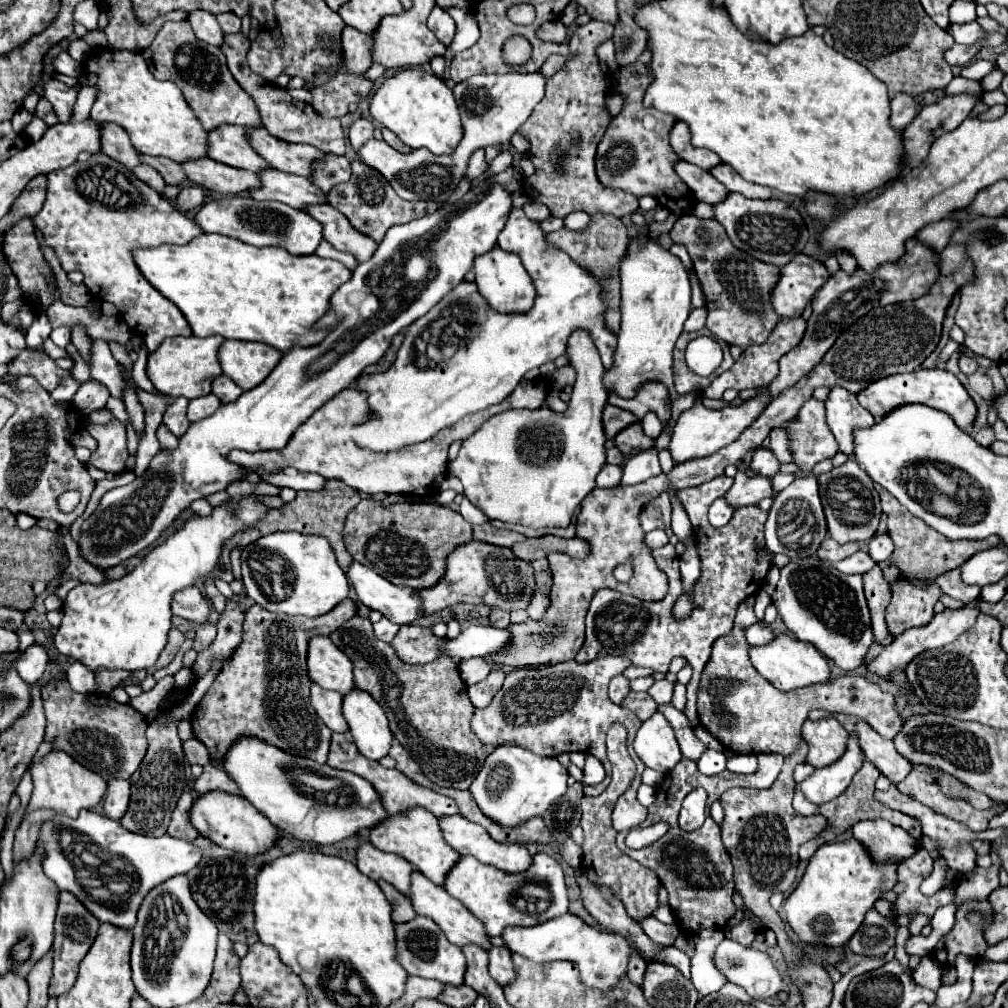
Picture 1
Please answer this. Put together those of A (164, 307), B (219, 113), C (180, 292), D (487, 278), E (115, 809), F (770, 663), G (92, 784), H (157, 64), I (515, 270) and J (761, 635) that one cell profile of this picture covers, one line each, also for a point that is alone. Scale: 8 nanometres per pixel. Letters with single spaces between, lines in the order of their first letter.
A
B H
C
D I
E
F
G
J

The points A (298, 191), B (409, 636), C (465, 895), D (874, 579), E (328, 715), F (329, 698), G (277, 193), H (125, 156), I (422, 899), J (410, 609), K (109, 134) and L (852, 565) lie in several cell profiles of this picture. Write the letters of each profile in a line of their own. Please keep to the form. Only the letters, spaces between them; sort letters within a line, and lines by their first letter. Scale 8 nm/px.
A G
B
C
D
E F
H K
I
J
L

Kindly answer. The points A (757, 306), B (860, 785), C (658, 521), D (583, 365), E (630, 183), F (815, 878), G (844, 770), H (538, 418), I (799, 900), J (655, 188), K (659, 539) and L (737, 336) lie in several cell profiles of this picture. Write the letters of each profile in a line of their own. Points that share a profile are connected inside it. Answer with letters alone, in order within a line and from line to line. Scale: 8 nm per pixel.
A L
B
C
D H
E J
F I
G
K

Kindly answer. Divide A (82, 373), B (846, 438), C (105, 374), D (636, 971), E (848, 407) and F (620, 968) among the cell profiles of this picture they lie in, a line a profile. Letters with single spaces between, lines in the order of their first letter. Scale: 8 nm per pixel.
A
B E
C
D
F

